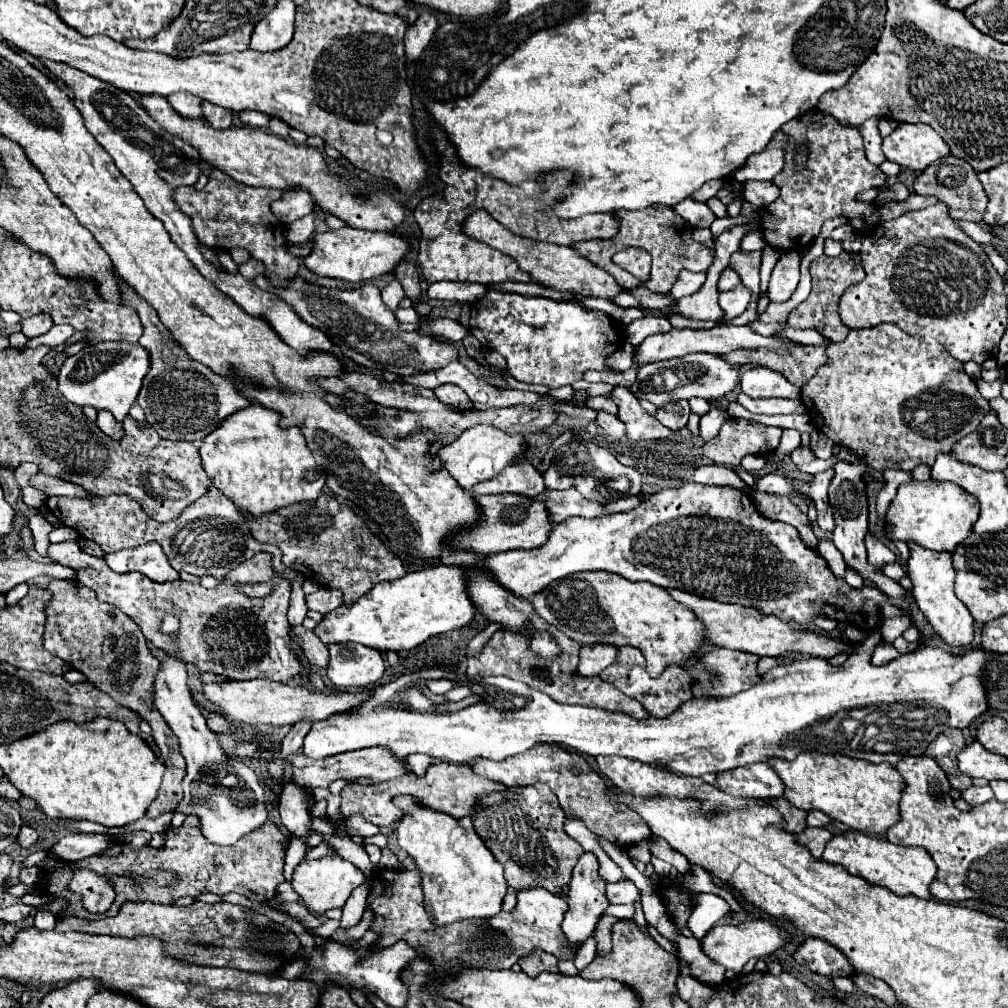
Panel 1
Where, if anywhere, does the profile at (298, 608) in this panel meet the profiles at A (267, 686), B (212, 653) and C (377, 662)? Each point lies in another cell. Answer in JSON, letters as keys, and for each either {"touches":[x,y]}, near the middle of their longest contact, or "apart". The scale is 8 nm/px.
{"A":"apart","B":{"touches":[288,606]},"C":"apart"}

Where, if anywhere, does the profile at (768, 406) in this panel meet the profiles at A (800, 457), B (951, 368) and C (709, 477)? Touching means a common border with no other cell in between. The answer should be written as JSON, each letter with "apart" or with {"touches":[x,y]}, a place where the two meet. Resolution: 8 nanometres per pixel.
{"A":"apart","B":{"touches":[803,403]},"C":"apart"}

